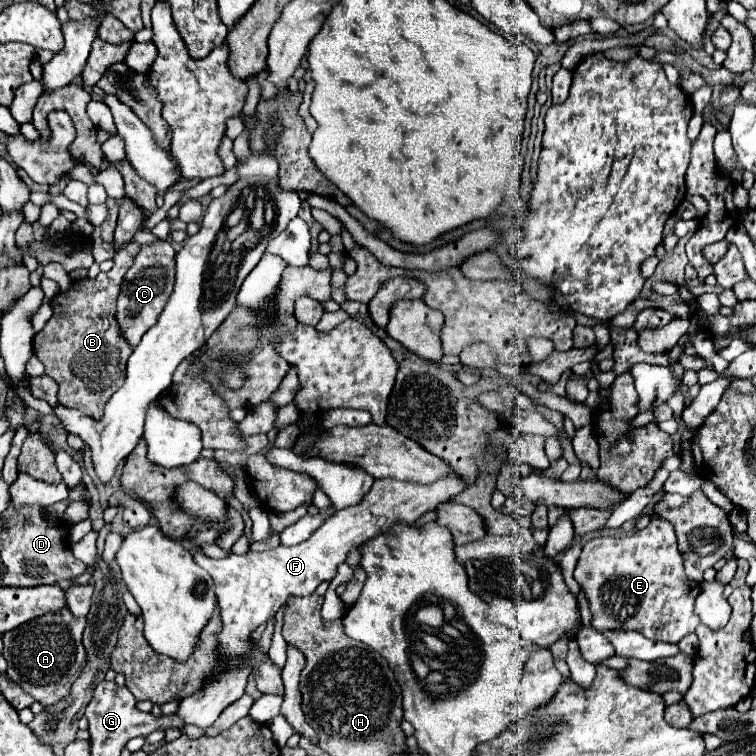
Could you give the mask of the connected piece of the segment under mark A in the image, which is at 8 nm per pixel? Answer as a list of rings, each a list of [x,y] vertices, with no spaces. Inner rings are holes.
[[[61,608],[61,612],[49,612],[3,634],[3,656],[9,664],[7,676],[45,708],[69,694],[73,682],[79,678],[87,662],[83,646],[85,620],[85,616],[73,616],[69,608]]]

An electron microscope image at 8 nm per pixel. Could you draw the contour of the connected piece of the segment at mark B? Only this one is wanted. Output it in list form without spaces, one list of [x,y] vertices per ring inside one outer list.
[[[137,242],[129,244],[115,254],[115,266],[109,272],[101,272],[95,280],[73,282],[71,292],[57,294],[51,300],[51,320],[33,340],[35,356],[45,364],[45,374],[59,384],[59,402],[95,420],[101,420],[107,400],[125,382],[125,364],[133,348],[117,332],[117,320],[113,320],[113,316],[123,276],[139,250],[141,246]]]

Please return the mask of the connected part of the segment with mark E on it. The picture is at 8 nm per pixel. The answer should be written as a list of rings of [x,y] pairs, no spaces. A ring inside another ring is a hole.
[[[653,518],[647,528],[627,536],[599,536],[589,540],[577,560],[575,580],[579,582],[581,590],[585,590],[589,608],[593,612],[593,628],[601,634],[611,630],[635,630],[651,640],[679,642],[687,634],[695,632],[695,628],[701,624],[699,616],[695,614],[695,600],[701,592],[701,584],[685,576],[683,558],[677,550],[677,538],[667,520]]]

